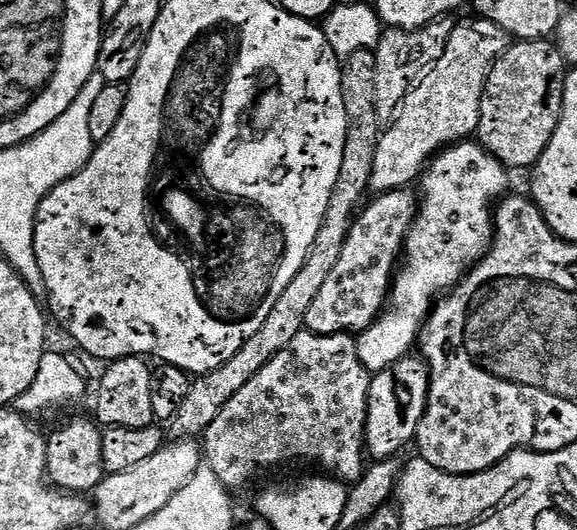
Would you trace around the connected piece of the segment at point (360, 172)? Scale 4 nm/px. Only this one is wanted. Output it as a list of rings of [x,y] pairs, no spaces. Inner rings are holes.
[[[371,49],[356,50],[356,54],[345,57],[342,64],[342,89],[344,90],[344,106],[348,114],[344,162],[340,162],[340,174],[336,178],[336,186],[332,186],[332,198],[328,198],[328,214],[324,214],[320,234],[316,234],[316,242],[312,242],[312,250],[308,250],[308,258],[304,262],[304,266],[300,266],[296,278],[292,278],[292,282],[288,282],[288,290],[284,290],[284,294],[280,294],[276,306],[272,306],[272,314],[268,314],[264,326],[260,326],[260,330],[256,330],[256,334],[252,334],[252,338],[248,338],[248,342],[244,342],[244,346],[240,346],[240,350],[236,350],[236,354],[232,354],[232,358],[228,358],[222,366],[211,372],[195,375],[191,379],[190,389],[184,402],[180,404],[175,416],[168,422],[168,436],[171,441],[201,437],[205,433],[206,427],[215,420],[216,414],[220,414],[220,410],[224,410],[224,406],[228,406],[228,401],[235,394],[240,394],[240,386],[248,386],[248,382],[252,382],[252,378],[256,378],[256,374],[260,374],[260,370],[264,370],[264,366],[268,366],[268,362],[272,362],[272,358],[276,358],[276,354],[280,354],[280,350],[284,350],[284,346],[288,346],[288,342],[292,342],[292,338],[296,338],[296,334],[300,334],[305,329],[308,309],[312,307],[316,294],[320,294],[324,282],[328,282],[328,274],[332,274],[336,262],[340,262],[340,250],[344,250],[344,242],[348,238],[350,227],[355,222],[356,213],[363,207],[370,192],[372,164],[376,162],[376,146],[384,131],[384,120],[378,114],[378,103],[376,102],[376,58]]]

